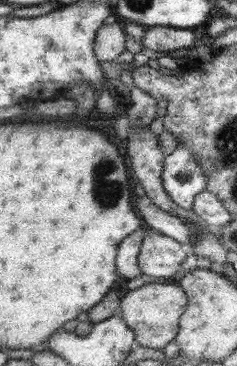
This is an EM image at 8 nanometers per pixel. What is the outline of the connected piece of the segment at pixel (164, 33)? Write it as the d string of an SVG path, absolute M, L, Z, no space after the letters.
M148 27L142 44L147 52L163 52L190 48L198 40L196 32L188 28Z

